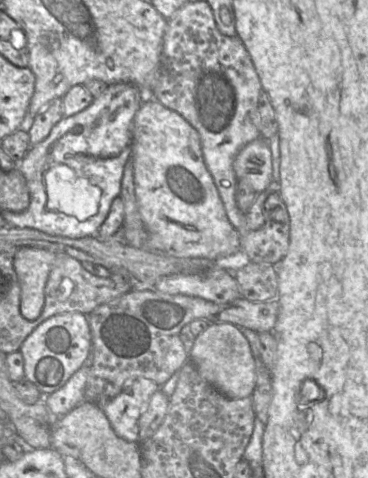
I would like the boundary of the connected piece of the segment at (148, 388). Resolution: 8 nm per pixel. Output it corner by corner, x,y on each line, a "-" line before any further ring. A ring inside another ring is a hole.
139,377
124,386
112,400
99,406
118,437
139,442
139,418
152,395
159,389
160,386
154,381

